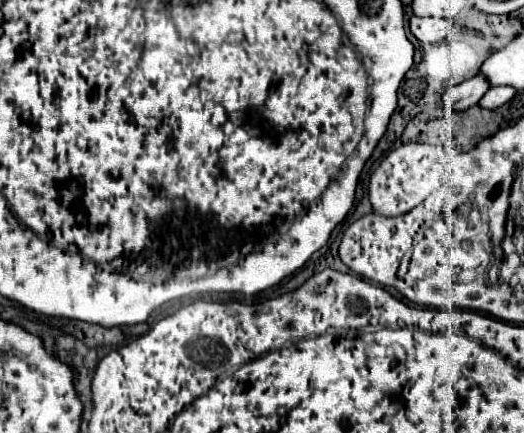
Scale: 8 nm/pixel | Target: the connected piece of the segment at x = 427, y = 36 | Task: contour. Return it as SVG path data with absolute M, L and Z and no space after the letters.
M411 16L409 26L417 40L429 44L445 40L453 28L445 18L419 18L419 16Z

